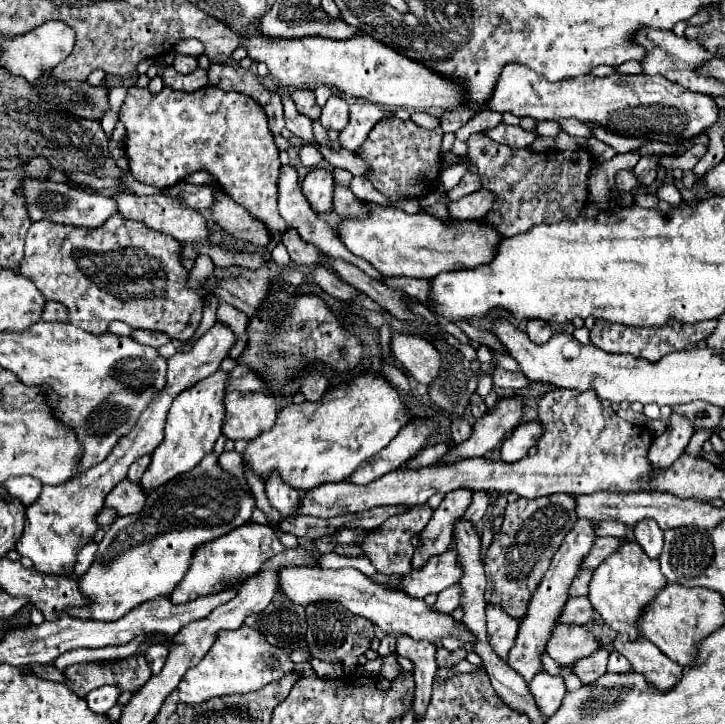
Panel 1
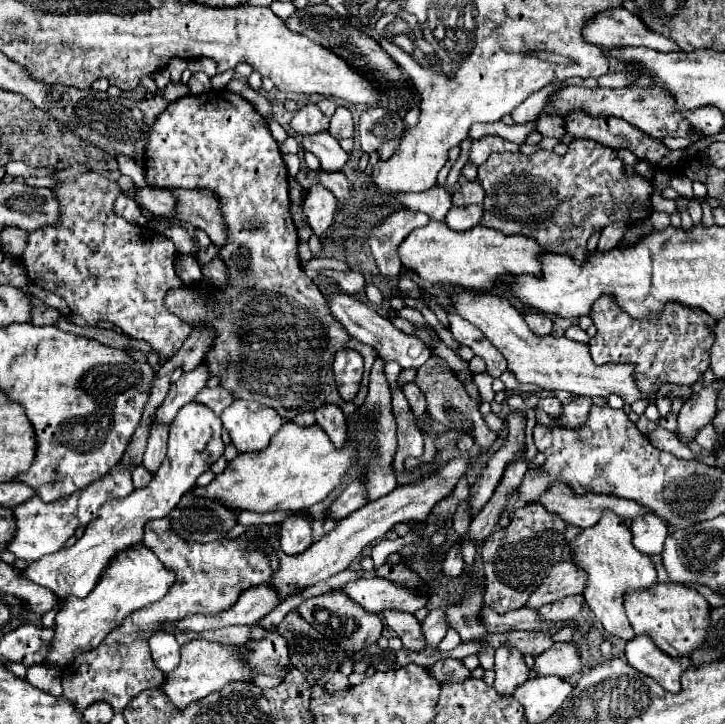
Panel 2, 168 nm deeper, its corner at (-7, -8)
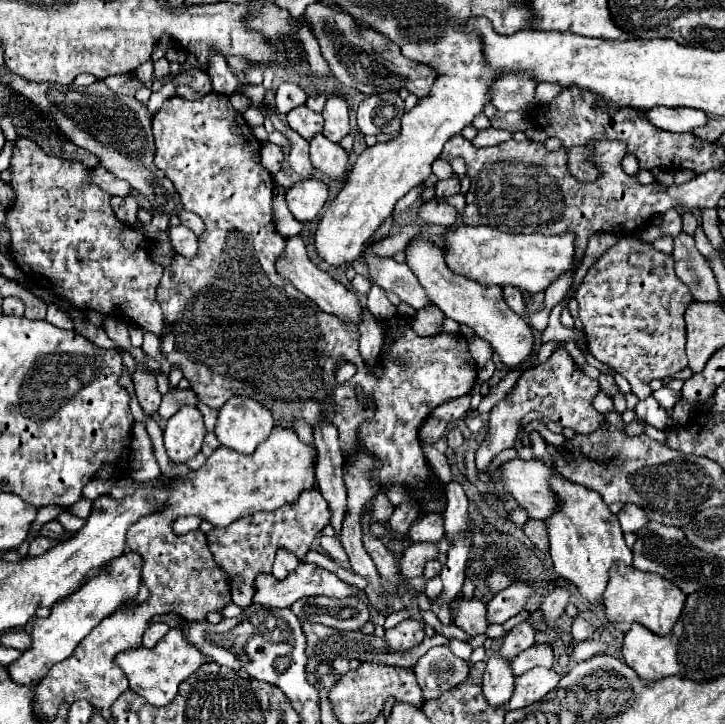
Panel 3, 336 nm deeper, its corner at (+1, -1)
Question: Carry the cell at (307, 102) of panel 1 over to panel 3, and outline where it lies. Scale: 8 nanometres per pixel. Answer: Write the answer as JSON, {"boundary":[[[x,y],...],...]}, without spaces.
{"boundary":[[[298,106],[292,112],[288,112],[286,116],[288,126],[292,130],[296,130],[304,140],[312,140],[318,132],[322,132],[324,128],[324,118],[312,110],[308,110],[306,106]]]}

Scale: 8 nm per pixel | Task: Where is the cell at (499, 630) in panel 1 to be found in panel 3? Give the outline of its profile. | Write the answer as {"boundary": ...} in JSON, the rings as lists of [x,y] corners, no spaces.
{"boundary":[[[494,652],[486,662],[482,692],[494,708],[504,706],[514,692],[514,676],[510,672],[510,662],[506,662],[506,658],[502,658],[498,652]]]}

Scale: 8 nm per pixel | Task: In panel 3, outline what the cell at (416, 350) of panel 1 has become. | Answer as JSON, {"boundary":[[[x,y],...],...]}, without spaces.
{"boundary":[[[292,236],[286,240],[286,248],[282,252],[282,258],[278,258],[278,264],[276,264],[276,270],[282,278],[290,280],[294,284],[296,290],[300,290],[304,296],[308,296],[312,302],[316,302],[316,306],[328,314],[334,314],[338,316],[342,322],[358,322],[360,320],[360,302],[358,298],[348,290],[344,288],[338,280],[334,280],[332,276],[328,276],[326,272],[322,272],[318,266],[314,266],[306,254],[306,246],[302,242],[300,236]]]}

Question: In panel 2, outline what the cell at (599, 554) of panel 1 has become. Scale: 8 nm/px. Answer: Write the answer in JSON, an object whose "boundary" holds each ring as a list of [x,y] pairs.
{"boundary":[[[562,561],[552,567],[542,585],[530,595],[528,607],[540,609],[546,603],[558,601],[566,595],[578,595],[586,587],[586,571],[582,571],[574,561]]]}

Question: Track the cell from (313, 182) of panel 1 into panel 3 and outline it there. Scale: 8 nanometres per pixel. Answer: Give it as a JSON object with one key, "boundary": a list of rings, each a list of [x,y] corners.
{"boundary":[[[308,178],[308,180],[298,180],[288,192],[286,192],[286,202],[292,212],[292,216],[300,222],[310,222],[318,216],[322,206],[326,204],[328,198],[328,188],[324,182]]]}

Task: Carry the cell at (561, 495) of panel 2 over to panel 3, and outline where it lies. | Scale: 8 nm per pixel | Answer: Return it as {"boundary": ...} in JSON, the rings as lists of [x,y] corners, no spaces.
{"boundary":[[[514,458],[498,466],[504,490],[528,512],[528,518],[544,520],[558,506],[558,498],[550,492],[548,478],[554,470],[542,460]]]}

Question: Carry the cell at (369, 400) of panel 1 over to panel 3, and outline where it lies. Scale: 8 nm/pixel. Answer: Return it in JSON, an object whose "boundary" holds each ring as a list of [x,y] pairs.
{"boundary":[[[276,426],[268,440],[256,448],[254,454],[244,456],[238,454],[226,446],[220,446],[212,452],[212,456],[206,460],[206,464],[198,470],[190,470],[184,476],[174,478],[156,478],[146,484],[132,482],[130,488],[118,488],[114,486],[108,496],[114,500],[122,500],[128,494],[132,494],[136,488],[162,488],[166,486],[170,490],[170,498],[166,504],[158,506],[160,512],[166,508],[172,508],[172,520],[180,516],[198,516],[206,522],[210,522],[216,528],[226,528],[234,520],[240,520],[244,516],[252,516],[254,512],[266,510],[272,512],[284,504],[290,504],[300,496],[302,490],[312,488],[314,484],[314,458],[316,452],[302,444],[294,430]]]}

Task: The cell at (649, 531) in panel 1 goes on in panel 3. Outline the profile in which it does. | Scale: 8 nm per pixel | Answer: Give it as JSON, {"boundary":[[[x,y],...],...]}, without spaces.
{"boundary":[[[624,504],[622,510],[618,512],[618,520],[624,532],[638,532],[648,522],[648,516],[646,512],[642,512],[642,508],[634,504]]]}

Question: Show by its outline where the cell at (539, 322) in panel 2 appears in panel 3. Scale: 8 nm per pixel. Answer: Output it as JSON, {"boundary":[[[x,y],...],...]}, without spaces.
{"boundary":[[[506,286],[506,288],[504,288],[504,300],[506,300],[506,304],[508,304],[514,312],[518,312],[520,316],[526,312],[526,308],[524,308],[524,300],[522,300],[522,294],[520,294],[518,288],[514,288],[514,286]]]}

